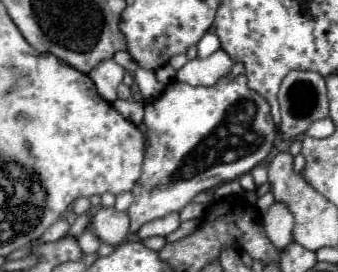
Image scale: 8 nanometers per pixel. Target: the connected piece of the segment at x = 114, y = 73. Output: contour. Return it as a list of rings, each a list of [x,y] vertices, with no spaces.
[[[103,60],[103,64],[97,64],[89,76],[93,80],[93,84],[97,86],[99,96],[103,96],[103,100],[107,102],[115,102],[117,100],[117,86],[123,80],[123,68],[119,64],[115,64],[113,60]]]

